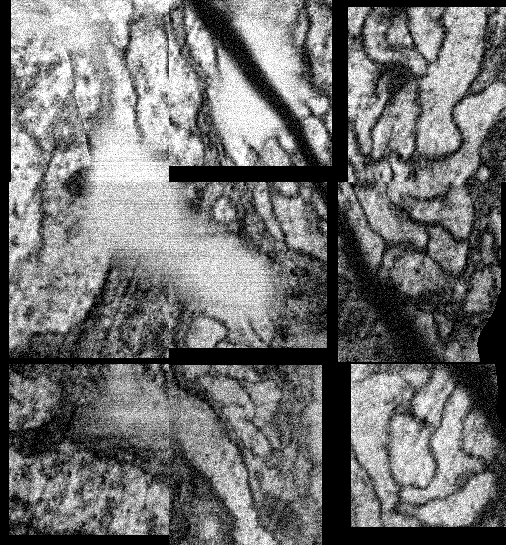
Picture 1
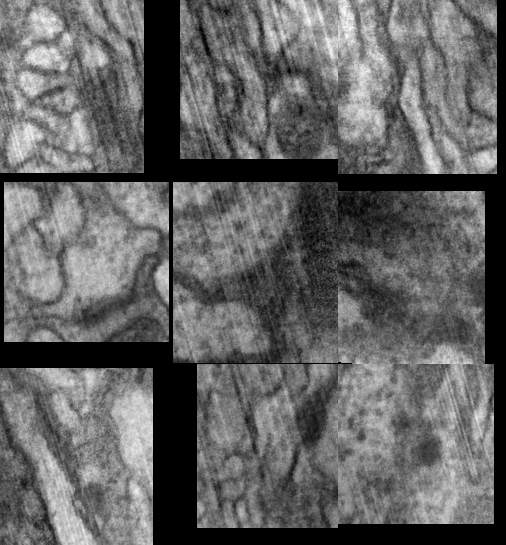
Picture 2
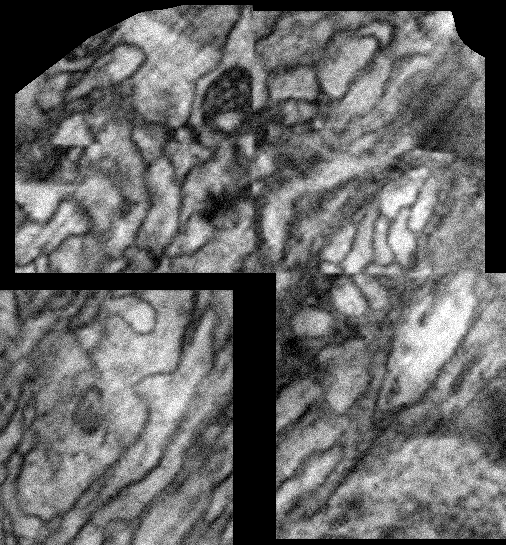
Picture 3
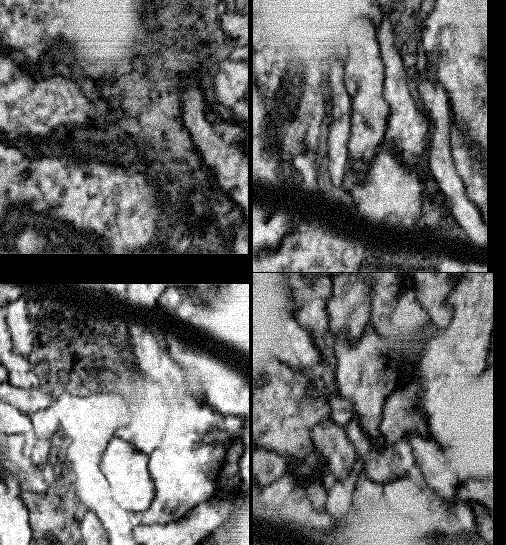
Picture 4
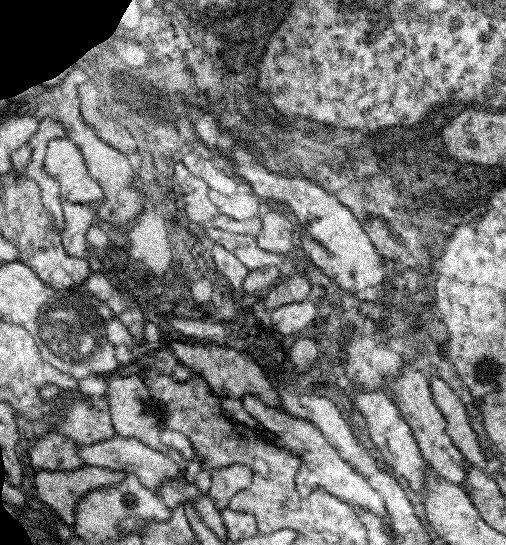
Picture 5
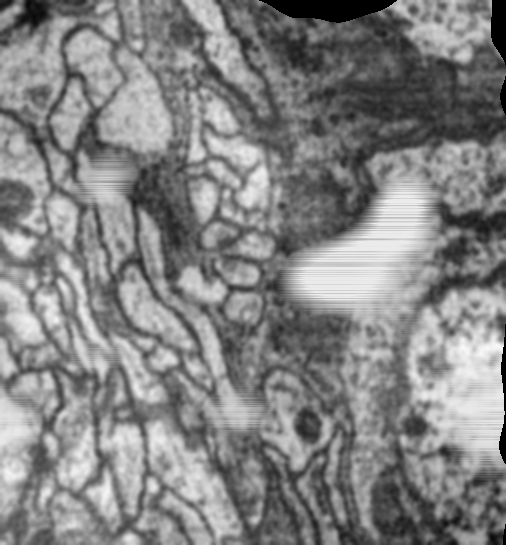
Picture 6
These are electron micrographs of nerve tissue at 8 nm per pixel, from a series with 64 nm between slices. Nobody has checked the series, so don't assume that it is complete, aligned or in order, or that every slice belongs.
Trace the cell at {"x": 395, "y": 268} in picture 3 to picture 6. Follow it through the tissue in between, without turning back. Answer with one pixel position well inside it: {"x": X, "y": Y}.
{"x": 254, "y": 195}

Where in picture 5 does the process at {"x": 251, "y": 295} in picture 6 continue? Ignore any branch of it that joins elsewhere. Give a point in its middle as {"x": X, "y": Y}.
{"x": 303, "y": 353}

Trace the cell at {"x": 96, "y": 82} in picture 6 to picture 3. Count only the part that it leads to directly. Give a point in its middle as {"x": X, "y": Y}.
{"x": 348, "y": 52}

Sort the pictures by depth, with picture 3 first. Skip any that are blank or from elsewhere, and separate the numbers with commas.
3, 5, 1, 4, 2, 6

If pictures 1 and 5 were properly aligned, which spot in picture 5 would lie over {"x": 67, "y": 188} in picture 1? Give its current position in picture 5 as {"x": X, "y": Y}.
{"x": 496, "y": 359}

